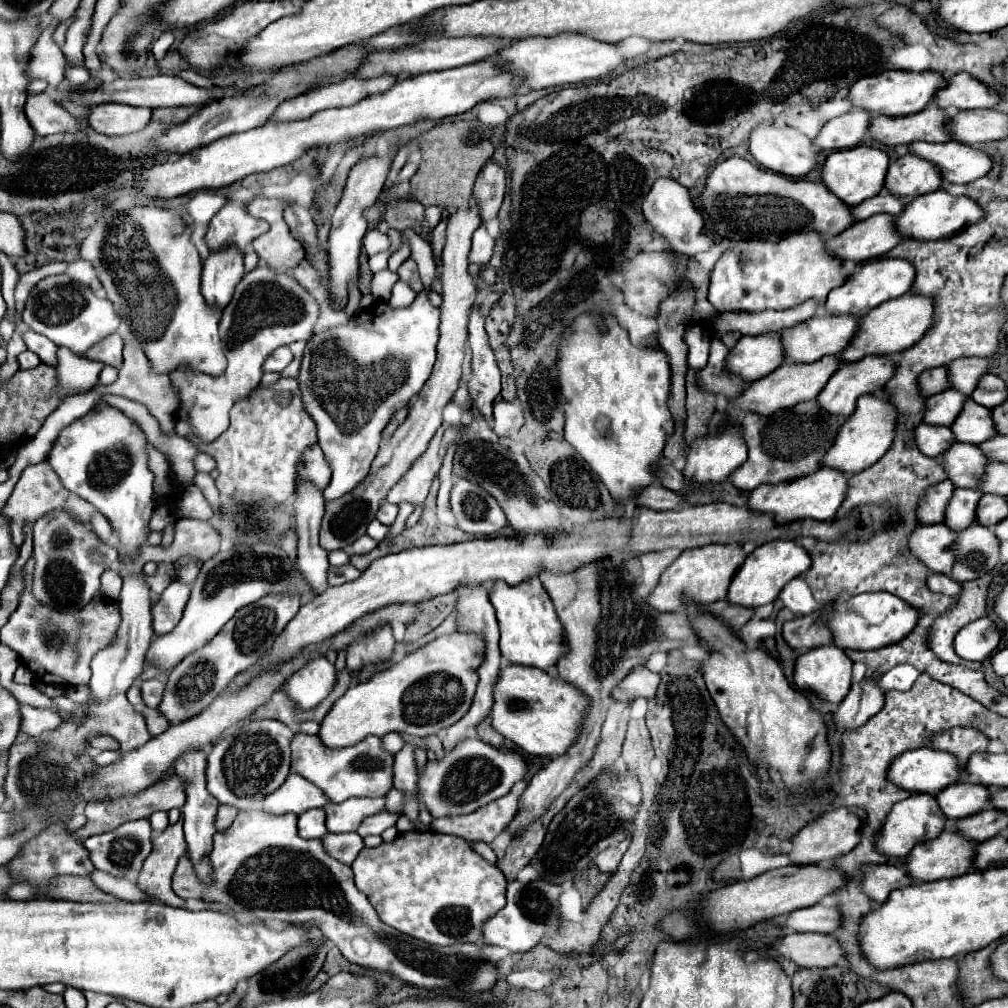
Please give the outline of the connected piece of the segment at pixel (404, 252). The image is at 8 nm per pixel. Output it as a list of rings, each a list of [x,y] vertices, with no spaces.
[[[403,240],[403,246],[389,258],[389,268],[391,268],[391,272],[395,272],[407,258],[409,258],[409,254],[411,254],[411,250],[409,250],[409,244]]]

